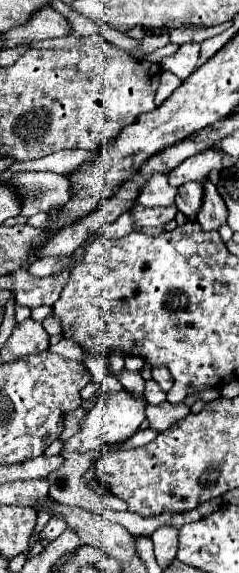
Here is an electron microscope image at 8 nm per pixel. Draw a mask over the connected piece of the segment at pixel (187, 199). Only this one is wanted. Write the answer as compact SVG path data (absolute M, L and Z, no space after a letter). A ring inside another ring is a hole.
M188 182L186 186L178 186L176 206L190 220L196 220L196 214L202 206L202 182Z

